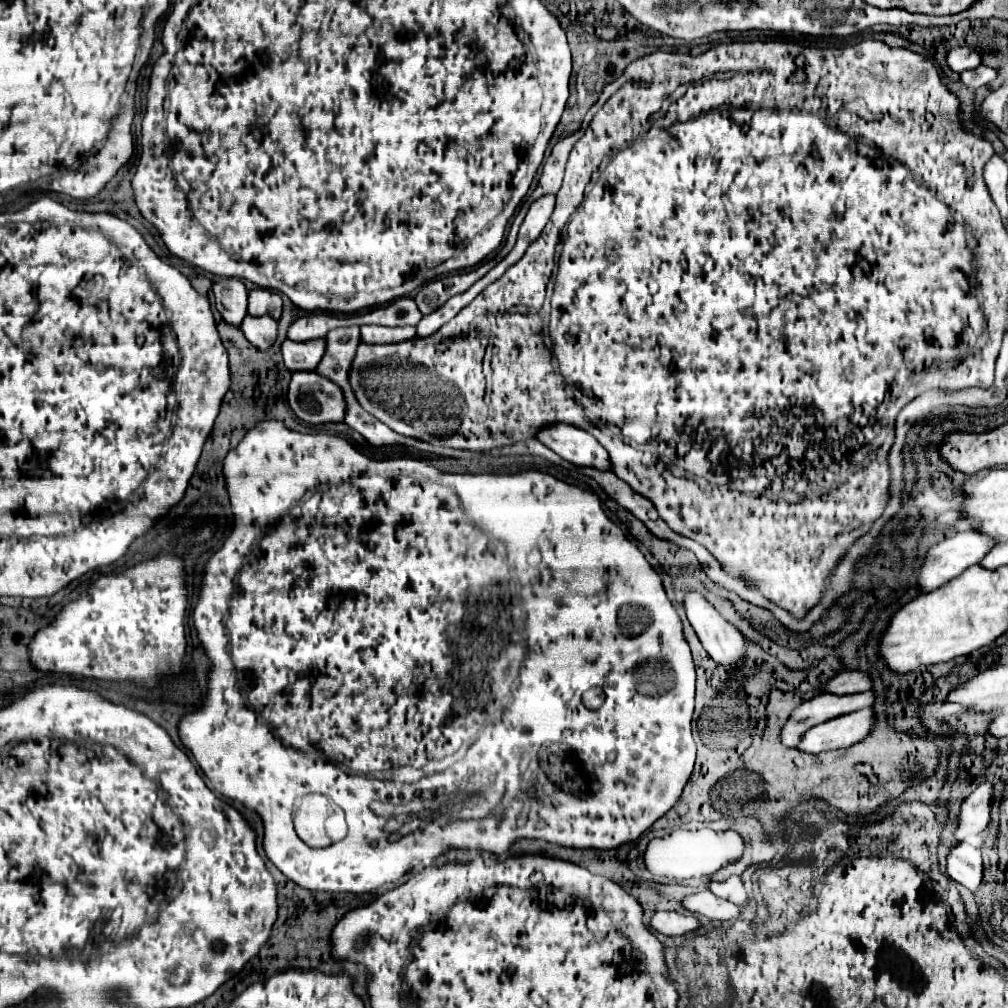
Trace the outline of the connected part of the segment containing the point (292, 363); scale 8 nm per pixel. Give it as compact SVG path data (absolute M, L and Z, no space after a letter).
M285 339L281 345L283 363L289 371L313 371L325 353L325 339L295 343Z

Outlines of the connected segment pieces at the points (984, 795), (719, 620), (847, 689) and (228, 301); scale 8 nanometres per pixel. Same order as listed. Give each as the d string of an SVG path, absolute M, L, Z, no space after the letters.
M989 783L979 785L969 797L963 799L957 815L955 839L965 841L980 849L983 844L981 831L985 831L989 821L989 803L993 797L993 789Z
M689 591L683 603L687 619L701 645L719 665L723 665L727 671L733 671L733 665L743 657L741 631L733 627L721 613L717 613L701 593Z
M839 671L823 685L821 691L833 693L833 695L849 695L849 693L857 693L857 691L867 691L869 687L871 687L871 681L863 673Z
M221 279L213 285L215 307L231 325L241 325L247 315L247 287L241 279Z

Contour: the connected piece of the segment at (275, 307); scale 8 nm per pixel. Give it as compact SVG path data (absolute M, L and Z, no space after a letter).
M251 289L249 291L249 315L255 315L255 317L269 315L273 319L279 319L281 315L279 293L269 291L269 289Z

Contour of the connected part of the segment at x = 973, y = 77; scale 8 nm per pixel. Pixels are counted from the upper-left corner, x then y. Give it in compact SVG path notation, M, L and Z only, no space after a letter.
M979 65L977 69L963 71L963 73L961 73L961 83L963 83L967 89L973 91L973 89L977 89L977 87L981 87L981 85L991 83L995 77L997 77L995 69L985 67L985 65Z

